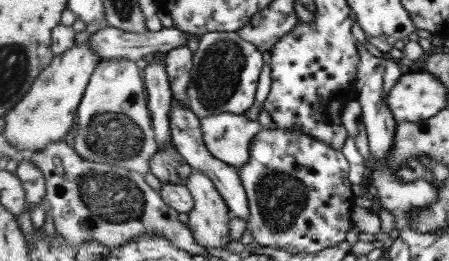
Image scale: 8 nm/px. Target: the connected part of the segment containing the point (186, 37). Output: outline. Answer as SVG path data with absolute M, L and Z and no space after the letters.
M115 27L101 29L91 36L93 50L104 59L133 59L141 63L145 57L157 52L169 53L175 48L187 46L191 42L191 33L179 27L164 27L160 31L129 32Z

